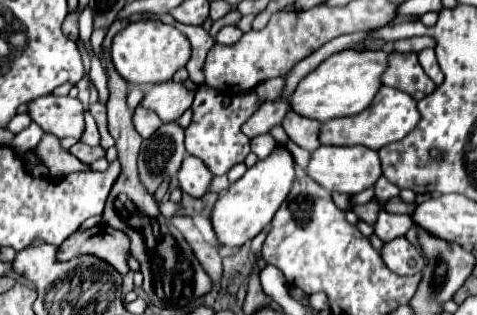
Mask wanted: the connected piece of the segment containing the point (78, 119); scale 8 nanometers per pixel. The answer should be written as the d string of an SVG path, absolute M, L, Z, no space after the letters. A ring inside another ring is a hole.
M45 95L29 103L31 119L45 131L59 139L73 137L81 141L85 133L85 109L79 99Z

